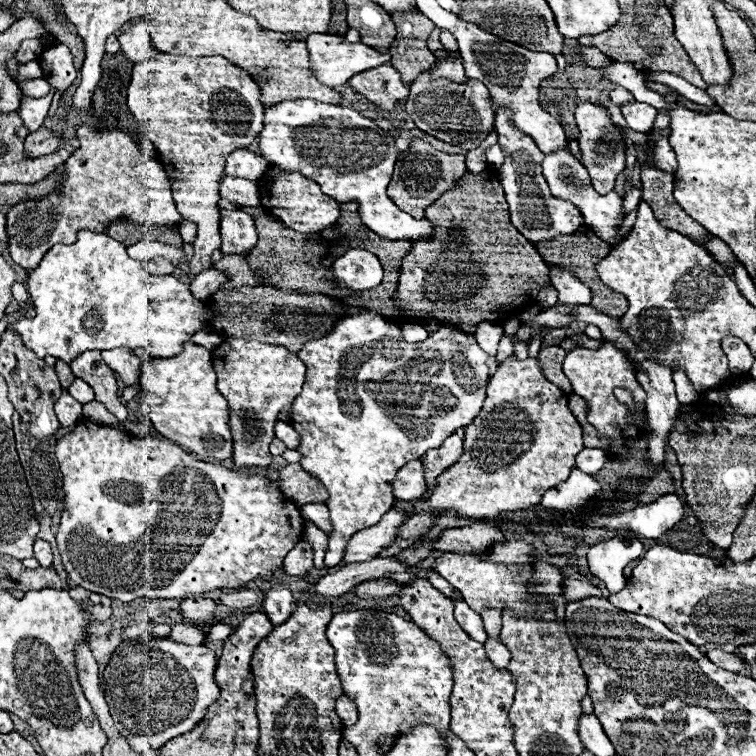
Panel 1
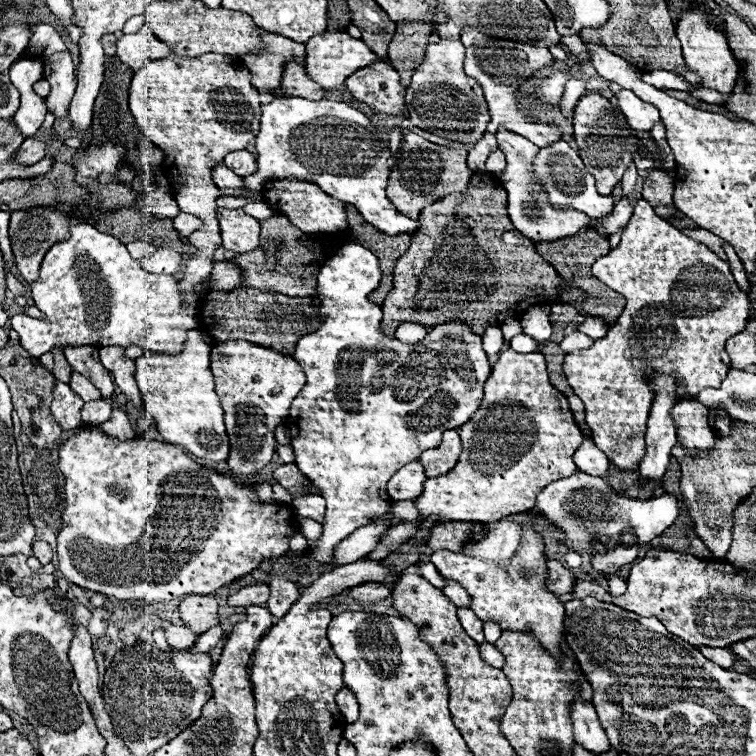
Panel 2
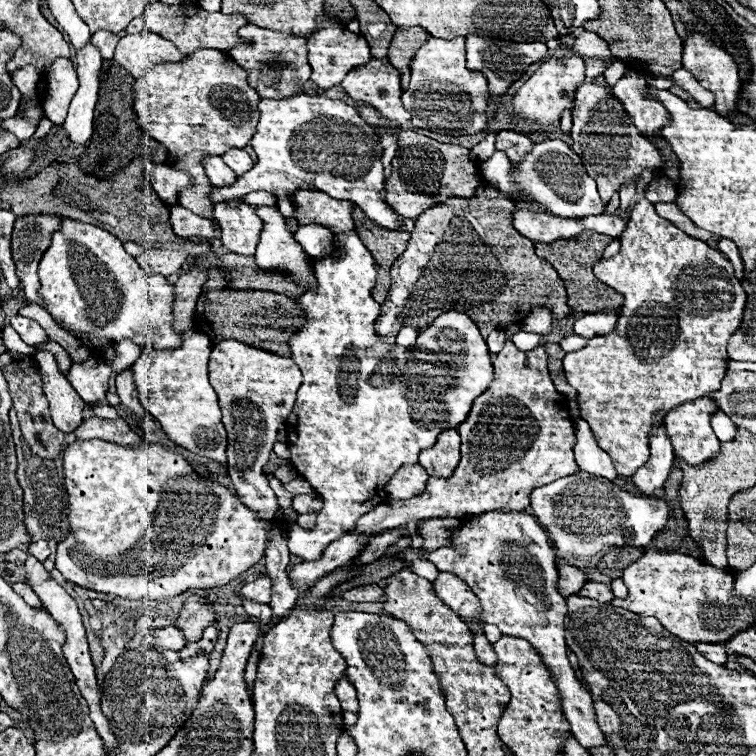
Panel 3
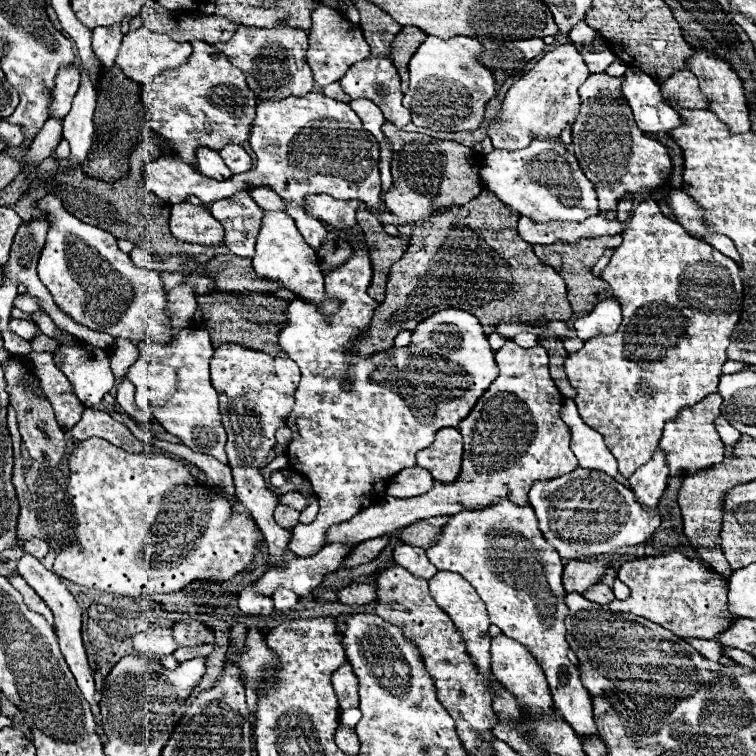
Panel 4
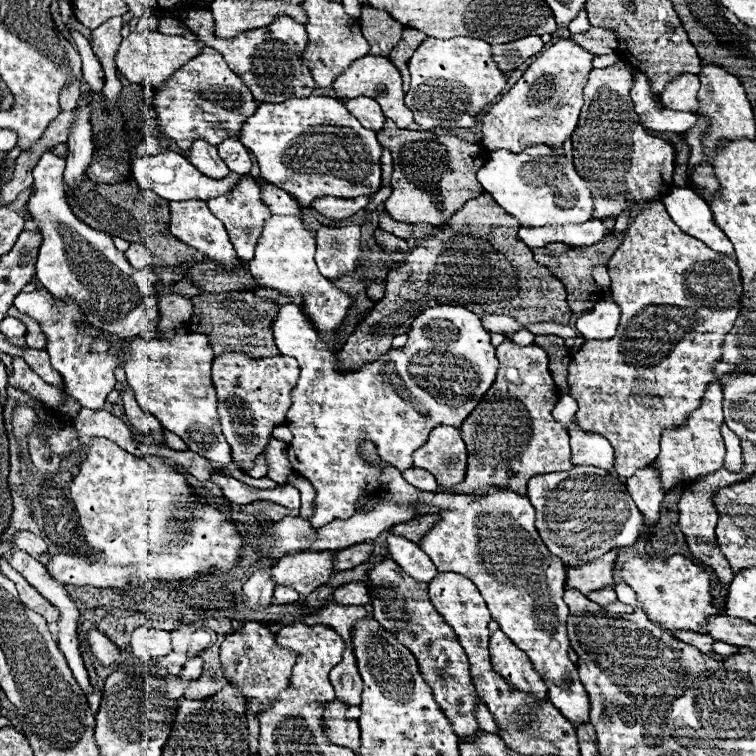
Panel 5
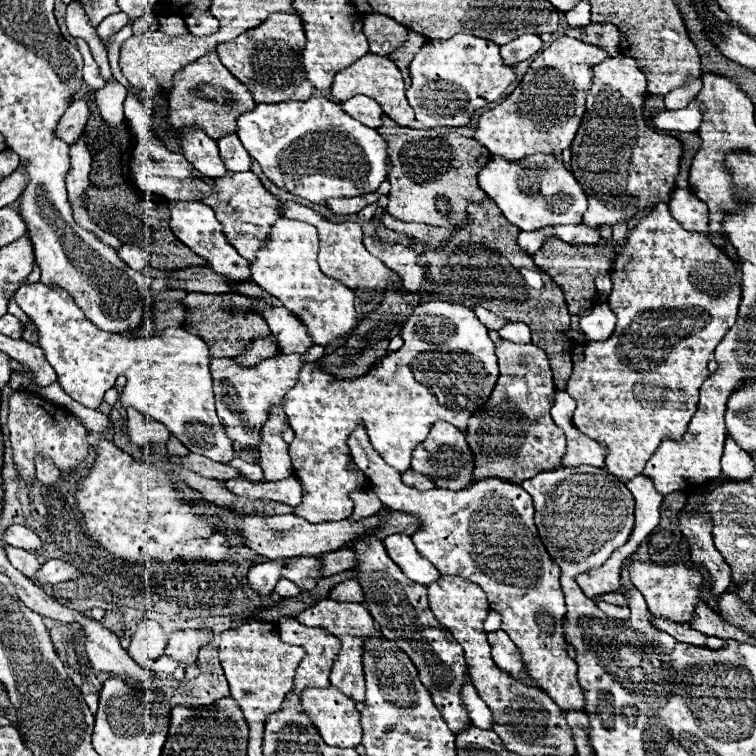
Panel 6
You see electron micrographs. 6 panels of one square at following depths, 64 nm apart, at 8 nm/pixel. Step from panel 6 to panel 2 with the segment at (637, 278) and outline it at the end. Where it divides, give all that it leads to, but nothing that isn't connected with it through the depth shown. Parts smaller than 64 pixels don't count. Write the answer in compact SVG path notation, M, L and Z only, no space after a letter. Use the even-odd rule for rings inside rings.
M644 198L638 200L618 248L596 260L592 272L602 284L626 298L626 308L608 334L596 340L592 348L566 354L564 374L574 394L584 400L592 438L610 462L632 470L640 460L642 480L660 480L676 444L670 414L678 402L674 378L682 378L692 396L704 388L720 388L730 370L724 344L730 336L744 332L752 306L748 296L740 292L728 264L704 244L684 236L656 216ZM646 378L654 394L648 390ZM548 560L546 562L546 570L548 570L548 576L546 576L546 588L550 592L554 592L556 596L562 596L562 594L570 594L572 588L574 588L574 574L568 572L560 562L556 560Z

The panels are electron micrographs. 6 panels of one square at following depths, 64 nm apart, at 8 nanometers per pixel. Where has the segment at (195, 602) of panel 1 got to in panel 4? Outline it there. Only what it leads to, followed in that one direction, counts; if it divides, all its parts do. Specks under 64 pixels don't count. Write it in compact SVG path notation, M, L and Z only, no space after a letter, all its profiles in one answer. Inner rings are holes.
M188 620L182 624L174 624L174 638L180 646L202 646L210 640L214 640L214 634L206 628L206 622L202 620Z

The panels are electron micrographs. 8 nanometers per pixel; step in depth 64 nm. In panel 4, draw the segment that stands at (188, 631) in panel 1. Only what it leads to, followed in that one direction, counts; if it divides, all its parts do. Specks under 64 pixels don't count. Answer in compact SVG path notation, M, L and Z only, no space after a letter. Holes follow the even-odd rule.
M148 628L134 636L134 650L146 658L158 658L178 650L170 628Z

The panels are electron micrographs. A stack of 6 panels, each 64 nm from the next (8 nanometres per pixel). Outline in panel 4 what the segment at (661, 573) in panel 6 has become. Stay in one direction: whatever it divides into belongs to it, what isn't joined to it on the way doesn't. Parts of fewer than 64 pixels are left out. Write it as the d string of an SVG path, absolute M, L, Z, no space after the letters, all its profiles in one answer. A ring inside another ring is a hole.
M680 552L666 556L644 556L626 562L618 570L618 578L630 588L628 600L614 600L612 610L644 616L680 638L716 640L740 616L728 612L728 580L708 566L686 558Z

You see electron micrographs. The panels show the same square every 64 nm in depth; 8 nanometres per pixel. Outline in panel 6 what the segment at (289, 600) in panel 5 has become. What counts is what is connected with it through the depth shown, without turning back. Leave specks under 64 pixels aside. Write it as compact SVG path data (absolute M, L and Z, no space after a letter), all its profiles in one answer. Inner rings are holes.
M280 580L276 584L276 594L282 596L282 598L294 598L300 594L300 588L296 588L296 584L288 582L288 580Z

